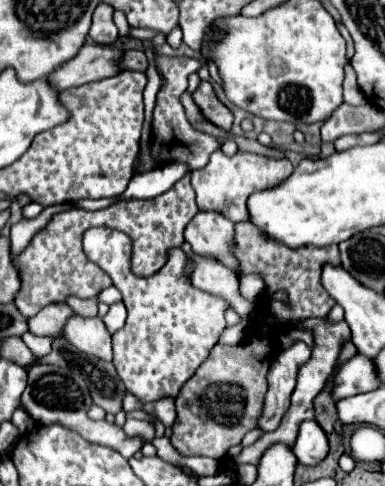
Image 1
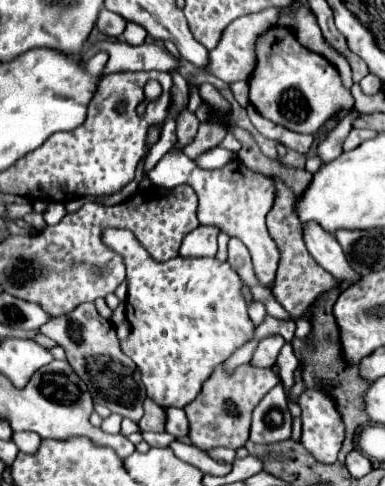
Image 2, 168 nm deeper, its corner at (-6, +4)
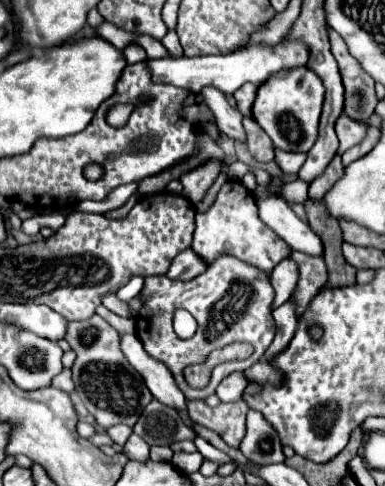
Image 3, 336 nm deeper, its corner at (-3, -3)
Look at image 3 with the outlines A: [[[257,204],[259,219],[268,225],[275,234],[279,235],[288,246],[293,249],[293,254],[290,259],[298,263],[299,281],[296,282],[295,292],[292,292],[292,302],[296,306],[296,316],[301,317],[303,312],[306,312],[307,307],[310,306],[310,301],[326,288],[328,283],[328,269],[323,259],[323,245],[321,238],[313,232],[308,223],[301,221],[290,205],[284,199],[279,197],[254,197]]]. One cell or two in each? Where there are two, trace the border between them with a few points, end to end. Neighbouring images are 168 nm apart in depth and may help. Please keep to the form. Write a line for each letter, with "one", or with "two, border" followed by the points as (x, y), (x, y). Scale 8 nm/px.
A: two, border (293, 252), (296, 250), (321, 256)

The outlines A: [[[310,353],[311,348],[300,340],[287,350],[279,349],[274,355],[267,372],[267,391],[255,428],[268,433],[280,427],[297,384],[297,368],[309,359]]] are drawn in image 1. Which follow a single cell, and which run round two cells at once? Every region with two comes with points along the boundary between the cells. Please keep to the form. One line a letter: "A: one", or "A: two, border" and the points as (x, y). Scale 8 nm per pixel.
A: one

